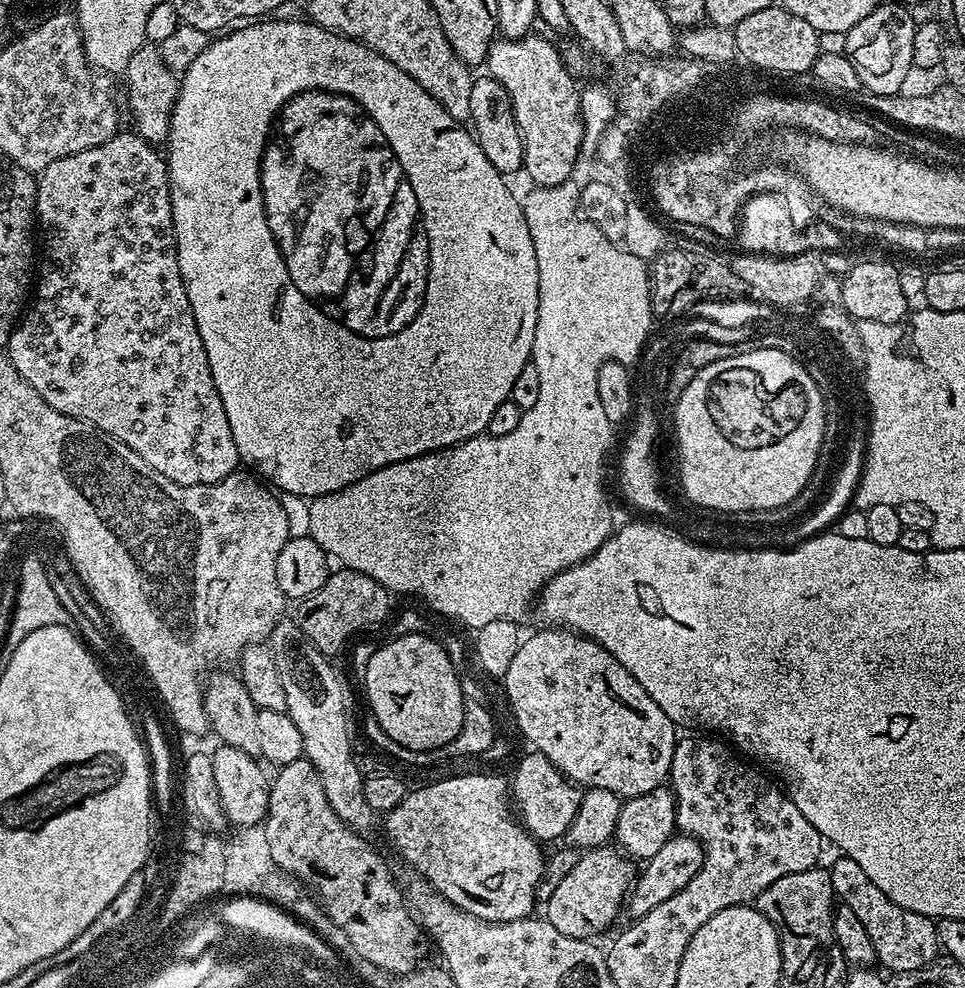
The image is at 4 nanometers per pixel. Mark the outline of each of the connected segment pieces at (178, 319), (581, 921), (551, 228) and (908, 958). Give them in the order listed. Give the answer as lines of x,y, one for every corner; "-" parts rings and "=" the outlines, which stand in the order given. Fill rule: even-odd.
117,131
115,136
111,136
109,140
102,142
102,146
90,146
78,154
70,154
66,158
58,158
58,162
50,162
50,166
46,166
46,170
39,173
36,181
36,218
39,231
40,228
44,231
44,248
42,244
44,261
41,264
39,261
38,264
38,279
34,284
34,299
31,301
27,311
23,313
22,319
13,328
12,336
8,339
6,345
6,355
8,361
14,366
14,370
18,370
18,374
22,374
22,378
26,378
26,382
30,382
30,386
34,386
34,390
38,390
38,394
42,394
42,398
46,398
46,402
50,402
50,406
54,406
54,410
62,410
62,414
73,416
79,420
85,420
87,424
92,424
98,430
110,434
118,442
130,446
130,450
134,450
134,454
138,454
142,458
142,462
146,462
146,466
154,466
154,470
158,470
158,474
166,474
166,478
170,478
170,482
178,482
182,486
216,484
222,478
230,475
231,472
237,471
241,458
238,454
238,446
234,446
234,434
230,434
230,422
226,418
226,406
222,406
222,398
218,398
218,390
214,386
214,374
210,374
210,362
206,358
206,346
202,346
202,334
198,334
198,326
194,322
194,310
190,306
190,298
186,294
186,286
182,282
182,274
178,270
176,241
170,235
172,230
172,207
170,206
170,190
168,189
168,162
161,153
160,156
156,153
159,151
153,145
146,143
143,138
137,136
135,131
124,131
=
619,847
590,848
579,853
576,865
557,882
548,896
546,918
554,930
570,938
592,940
622,912
622,905
636,882
638,868
=
565,182
549,188
536,186
531,190
533,192
528,197
523,197
522,207
526,226
530,226
534,254
538,258
538,290
540,293
538,294
538,322
534,330
531,363
534,368
536,364
536,376
540,379
540,385
536,388
536,401
524,408
518,427
510,430
510,434
501,436
481,434
437,452
427,452
418,458
410,458
406,462
394,462
390,466
382,466
378,470
358,478
358,482
354,482
342,490
315,497
309,506
310,530
308,535
314,542
318,542
318,546
322,546
322,550
328,553
333,561
341,560
339,563
343,567
374,578
374,582
378,582
383,588
388,589
389,593
413,592
414,595
421,596
434,611
441,612
442,615
449,616
452,620
461,620
471,630
480,629
494,619
523,622
522,620
528,616
528,611
531,608
533,611
534,601
549,580
554,579
562,570
588,560
607,542
609,538
608,508
605,508
604,495
601,495
600,474
606,470
604,459
607,458
608,451
612,448
614,425
606,418
602,406
596,400
595,385
591,378
592,365
586,360
583,363
583,372
572,374
572,370
576,368
574,358
576,358
576,348
582,346
582,350
586,350
586,344
598,344
596,346
598,361
604,359
604,356
618,356
620,359
630,360
636,355
636,349
644,339
644,332
648,326
648,301
652,296
649,265
645,261
639,260
634,254
625,251
617,241
606,238
602,234
602,230
598,230
598,226
594,226
592,220
582,214
578,207
580,188
575,183
-
558,302
615,302
618,304
615,318
616,330
611,332
610,324
608,324
608,331
596,332
596,314
582,312
580,316
576,316
576,310
574,310
574,314
564,316
564,314
560,314
=
843,854
837,857
828,868
835,899
850,906
850,910
858,914
862,926
866,926
866,934
870,934
870,942
874,942
877,961
881,965
884,963
892,972
916,972
919,968
920,971
927,969
942,952
936,920
931,916
914,914
914,910
906,910
890,902
890,898
886,898
886,894
882,894
882,890
878,890
878,886
870,882
870,878
862,871
862,866
854,862
854,858

